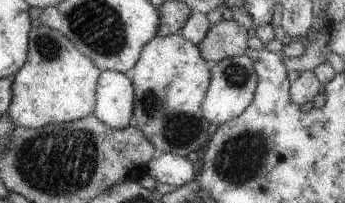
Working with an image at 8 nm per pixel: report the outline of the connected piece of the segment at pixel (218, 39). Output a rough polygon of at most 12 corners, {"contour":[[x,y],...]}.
{"contour":[[236,20],[211,25],[197,46],[212,64],[245,55],[247,29]]}

